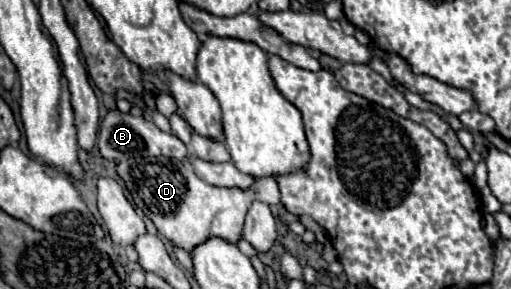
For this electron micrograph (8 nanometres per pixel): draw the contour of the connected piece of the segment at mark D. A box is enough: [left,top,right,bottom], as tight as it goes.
[116,158,280,252]

